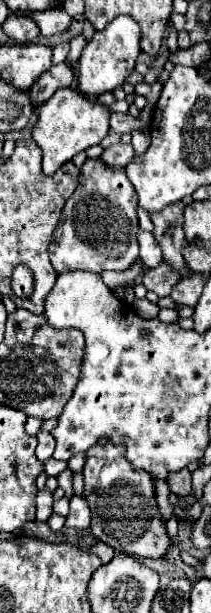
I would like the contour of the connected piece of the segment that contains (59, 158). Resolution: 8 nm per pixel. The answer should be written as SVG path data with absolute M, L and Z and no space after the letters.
M59 88L41 108L39 122L33 128L33 140L43 150L43 172L53 176L75 154L87 150L109 134L109 108L85 98L73 88Z

